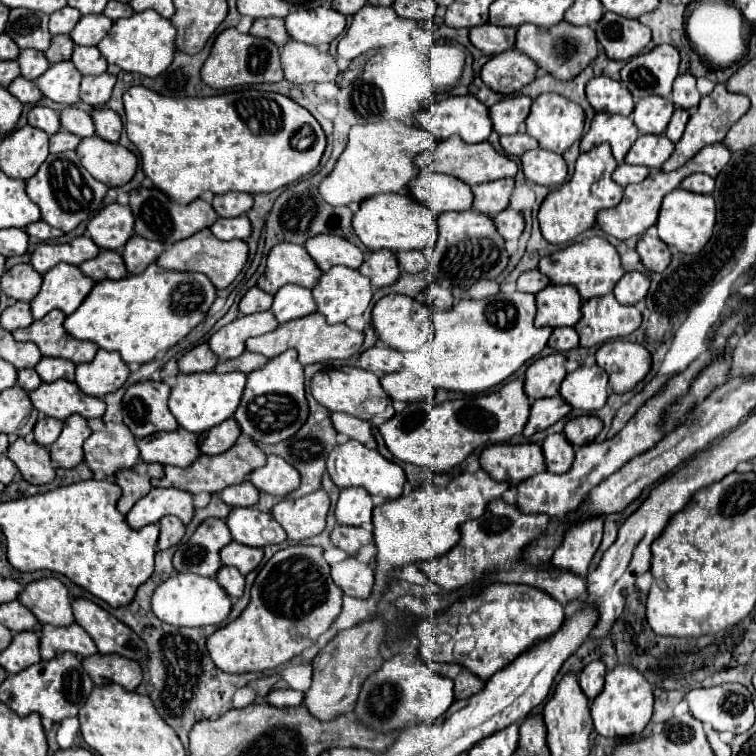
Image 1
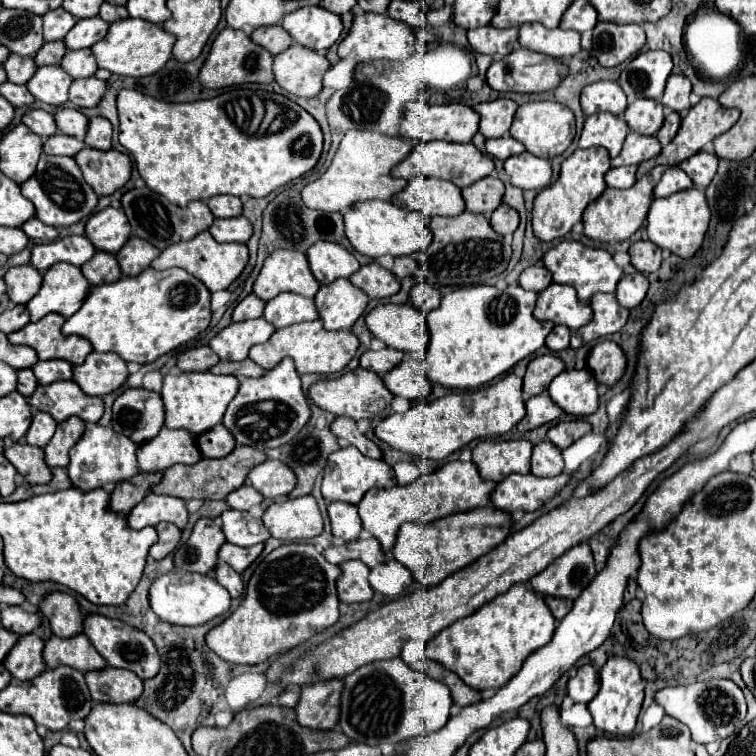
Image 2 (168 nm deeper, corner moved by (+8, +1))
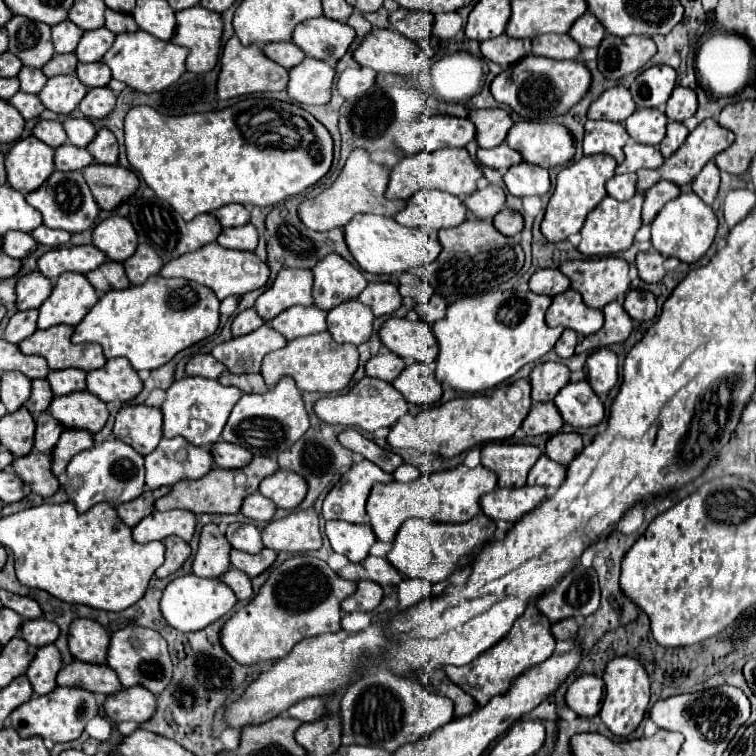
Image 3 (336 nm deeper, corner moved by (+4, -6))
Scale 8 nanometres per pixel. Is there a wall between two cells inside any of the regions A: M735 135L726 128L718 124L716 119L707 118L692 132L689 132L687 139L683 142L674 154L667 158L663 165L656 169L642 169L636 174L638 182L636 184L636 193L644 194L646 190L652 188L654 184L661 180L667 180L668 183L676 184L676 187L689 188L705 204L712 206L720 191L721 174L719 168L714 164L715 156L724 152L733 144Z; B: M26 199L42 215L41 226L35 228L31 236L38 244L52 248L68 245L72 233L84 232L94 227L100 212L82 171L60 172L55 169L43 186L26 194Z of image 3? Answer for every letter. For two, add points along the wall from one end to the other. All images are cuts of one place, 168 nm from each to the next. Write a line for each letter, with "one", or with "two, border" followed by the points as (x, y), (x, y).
A: two, border (713, 161), (711, 160), (693, 178), (688, 186)
B: two, border (42, 224), (48, 227), (66, 229), (71, 233)

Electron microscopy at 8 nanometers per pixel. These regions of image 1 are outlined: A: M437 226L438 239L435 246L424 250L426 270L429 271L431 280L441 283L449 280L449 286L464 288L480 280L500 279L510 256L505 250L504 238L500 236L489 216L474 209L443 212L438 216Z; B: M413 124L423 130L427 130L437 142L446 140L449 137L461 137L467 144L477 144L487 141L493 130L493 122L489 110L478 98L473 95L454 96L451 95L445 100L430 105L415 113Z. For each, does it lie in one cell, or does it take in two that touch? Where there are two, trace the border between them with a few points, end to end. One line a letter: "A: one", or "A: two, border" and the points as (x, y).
A: one
B: one

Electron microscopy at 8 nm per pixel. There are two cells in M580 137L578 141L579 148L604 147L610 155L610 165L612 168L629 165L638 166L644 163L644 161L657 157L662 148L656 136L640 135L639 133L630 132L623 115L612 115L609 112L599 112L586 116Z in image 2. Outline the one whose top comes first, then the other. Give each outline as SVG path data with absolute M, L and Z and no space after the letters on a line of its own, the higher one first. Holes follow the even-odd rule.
M599 112L586 116L579 148L601 146L609 153L610 158L619 155L627 134L630 133L629 126L623 115L612 115L609 112Z
M630 132L625 138L623 147L615 158L610 158L612 168L639 165L649 159L657 157L661 151L661 143L656 136L640 135Z

